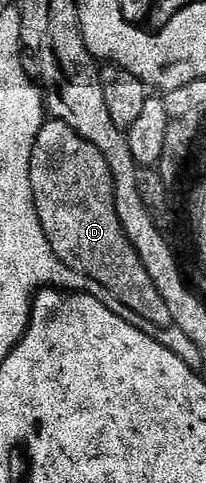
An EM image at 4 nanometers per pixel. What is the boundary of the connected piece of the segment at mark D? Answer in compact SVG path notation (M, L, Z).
M45 119L42 130L38 130L38 138L34 142L34 150L30 158L30 186L34 190L34 206L40 219L40 230L43 239L52 247L54 254L61 263L70 266L78 274L98 282L122 306L130 306L134 314L146 318L146 322L154 322L154 326L163 328L173 327L170 318L170 309L166 302L162 302L162 294L150 282L150 274L146 274L146 266L138 258L134 246L126 238L122 230L122 222L118 222L116 213L116 195L114 194L114 182L112 181L112 171L102 158L102 154L86 138L82 138L66 122Z

